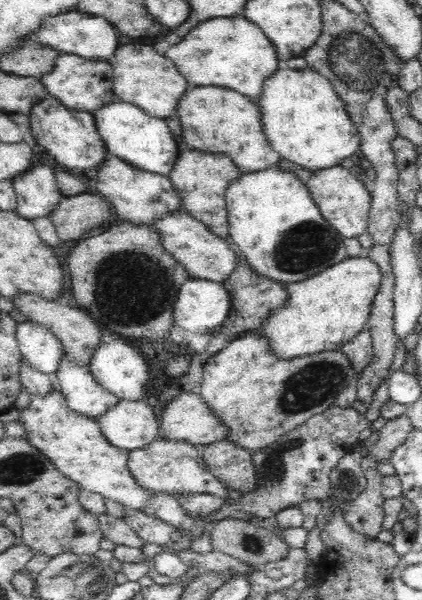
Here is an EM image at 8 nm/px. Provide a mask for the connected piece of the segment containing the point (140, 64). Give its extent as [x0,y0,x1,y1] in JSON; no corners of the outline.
[109,45,188,119]

